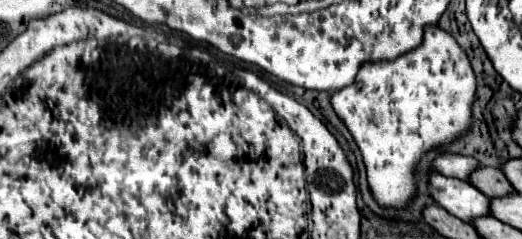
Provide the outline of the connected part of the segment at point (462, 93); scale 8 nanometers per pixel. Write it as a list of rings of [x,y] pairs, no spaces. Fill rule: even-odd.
[[[432,26],[424,34],[424,42],[416,50],[410,50],[408,54],[402,54],[392,62],[364,64],[356,76],[356,82],[338,90],[332,96],[332,106],[336,114],[344,120],[362,152],[370,190],[382,206],[400,208],[408,204],[408,200],[416,194],[414,168],[418,158],[434,146],[452,142],[468,128],[474,92],[476,78],[466,58],[466,52],[448,32]]]

